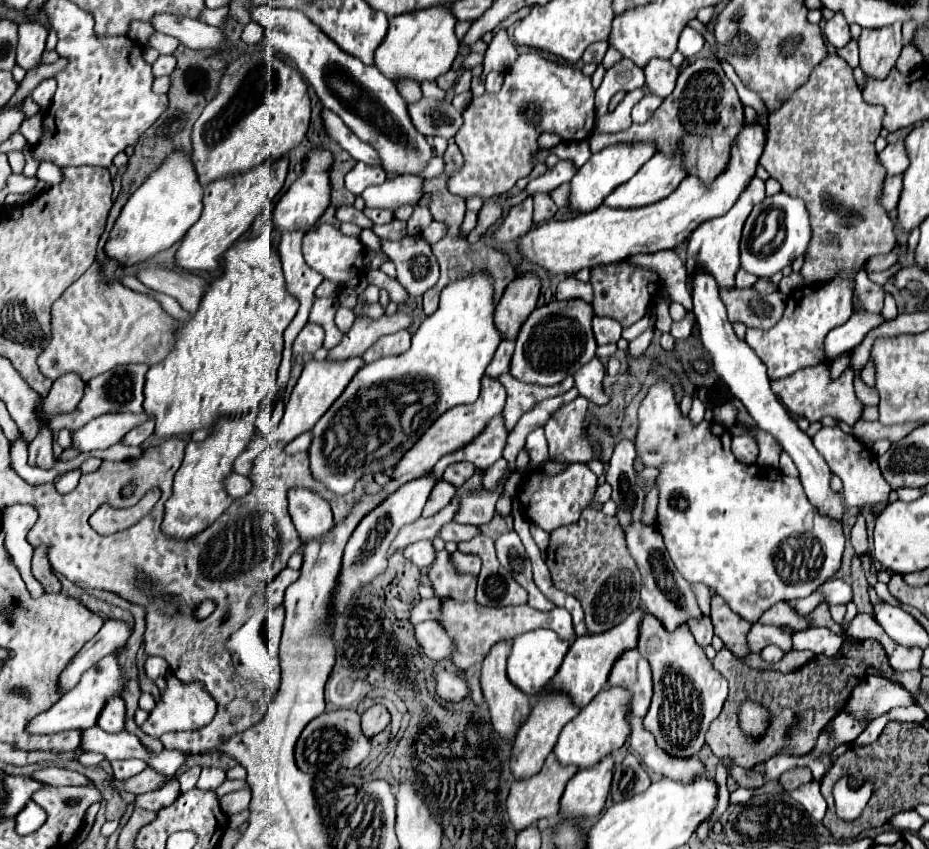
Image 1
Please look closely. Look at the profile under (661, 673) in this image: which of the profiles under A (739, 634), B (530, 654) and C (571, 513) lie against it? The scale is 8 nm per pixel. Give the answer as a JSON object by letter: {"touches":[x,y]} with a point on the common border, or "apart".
{"A":{"touches":[712,625]},"B":"apart","C":"apart"}

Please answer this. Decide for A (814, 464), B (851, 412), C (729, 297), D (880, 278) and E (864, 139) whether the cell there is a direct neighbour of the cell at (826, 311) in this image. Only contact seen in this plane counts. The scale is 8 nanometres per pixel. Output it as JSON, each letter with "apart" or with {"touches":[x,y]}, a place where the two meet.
{"A":{"touches":[759,358]},"B":{"touches":[797,371]},"C":{"touches":[775,323]},"D":"apart","E":{"touches":[840,277]}}

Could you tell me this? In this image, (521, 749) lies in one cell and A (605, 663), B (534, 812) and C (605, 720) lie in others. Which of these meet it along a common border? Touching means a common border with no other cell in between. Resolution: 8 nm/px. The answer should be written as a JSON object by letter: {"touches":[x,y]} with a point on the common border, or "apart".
{"A":{"touches":[565,694]},"B":{"touches":[537,771]},"C":{"touches":[562,729]}}

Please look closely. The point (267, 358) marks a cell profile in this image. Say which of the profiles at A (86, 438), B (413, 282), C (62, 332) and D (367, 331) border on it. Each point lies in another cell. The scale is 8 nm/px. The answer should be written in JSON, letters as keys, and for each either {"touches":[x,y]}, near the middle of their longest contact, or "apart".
{"A":{"touches":[149,413]},"B":"apart","C":{"touches":[170,348]},"D":"apart"}

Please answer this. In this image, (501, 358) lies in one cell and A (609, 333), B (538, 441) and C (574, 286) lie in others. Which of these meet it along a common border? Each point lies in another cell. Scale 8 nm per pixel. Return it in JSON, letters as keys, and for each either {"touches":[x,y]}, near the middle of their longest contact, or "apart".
{"A":"apart","B":"apart","C":"apart"}

